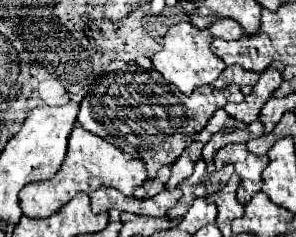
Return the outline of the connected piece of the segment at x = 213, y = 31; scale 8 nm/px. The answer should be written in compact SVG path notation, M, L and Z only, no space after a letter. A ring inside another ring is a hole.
M215 17L215 21L207 27L207 29L197 29L193 27L189 21L181 21L175 23L167 35L163 37L163 49L157 51L151 61L153 67L173 85L177 85L177 89L185 95L191 95L191 91L199 85L211 85L219 73L225 69L225 63L211 51L211 41L215 37L221 39L239 39L239 35L243 35L243 29L237 21L227 19L227 17Z

